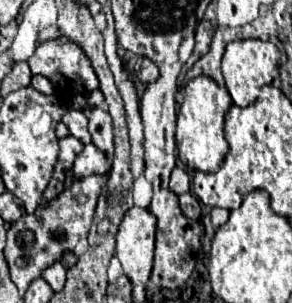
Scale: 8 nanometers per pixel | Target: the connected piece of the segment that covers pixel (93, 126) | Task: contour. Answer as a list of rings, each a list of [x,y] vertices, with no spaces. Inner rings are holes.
[[[92,108],[90,114],[88,114],[88,130],[92,134],[92,142],[102,150],[106,152],[108,156],[112,156],[112,118],[106,110],[102,108]]]

